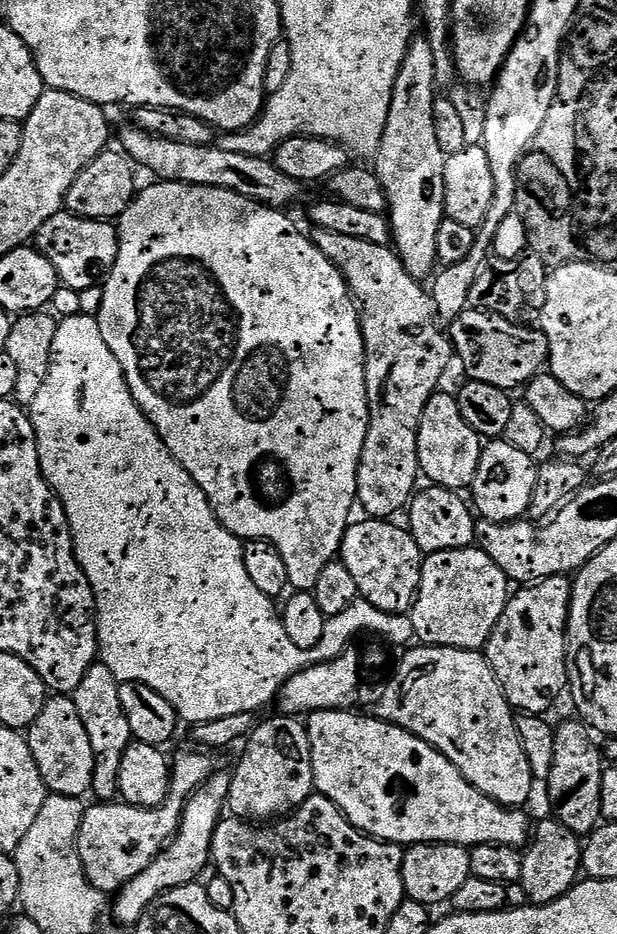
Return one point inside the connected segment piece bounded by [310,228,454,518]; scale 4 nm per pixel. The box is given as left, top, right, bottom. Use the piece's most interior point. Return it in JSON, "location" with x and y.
{"location":[406,353]}

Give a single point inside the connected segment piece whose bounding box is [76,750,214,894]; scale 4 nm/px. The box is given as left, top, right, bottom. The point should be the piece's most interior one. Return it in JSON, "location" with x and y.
{"location":[116,841]}

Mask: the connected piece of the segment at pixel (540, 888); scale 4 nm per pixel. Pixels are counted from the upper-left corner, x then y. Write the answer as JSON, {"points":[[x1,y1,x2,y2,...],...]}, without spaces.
{"points":[[549,818,535,825,534,835,524,852,520,885,526,890,528,904,539,906,562,898,581,879,584,849,581,837,574,835,559,820]]}

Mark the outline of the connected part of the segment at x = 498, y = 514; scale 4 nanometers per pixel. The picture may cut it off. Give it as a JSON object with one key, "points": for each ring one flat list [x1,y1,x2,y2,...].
{"points":[[503,438,485,443,480,453,478,474,474,474,470,489,470,500,475,511,483,519,499,524,511,524,512,521,521,519,532,506,537,467,537,461,533,457,518,450,518,446,510,446]]}

